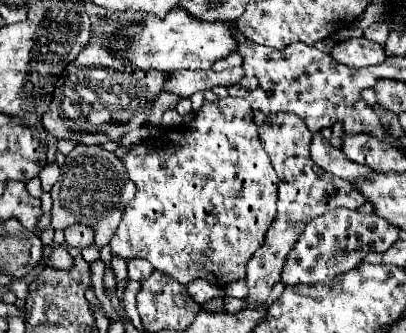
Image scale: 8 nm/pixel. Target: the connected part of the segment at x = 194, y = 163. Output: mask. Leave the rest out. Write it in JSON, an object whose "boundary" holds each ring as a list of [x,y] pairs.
{"boundary":[[[228,96],[228,98],[218,98],[216,102],[204,102],[192,120],[182,122],[182,126],[178,126],[174,130],[164,130],[164,132],[160,132],[154,138],[148,138],[144,142],[132,144],[130,152],[120,160],[128,170],[128,178],[136,184],[136,196],[134,196],[134,200],[130,200],[126,204],[122,220],[118,224],[118,230],[116,230],[114,238],[110,240],[112,256],[120,256],[124,260],[146,258],[156,270],[162,270],[164,274],[170,274],[180,284],[190,284],[196,278],[204,278],[212,286],[218,288],[218,286],[226,286],[234,280],[240,280],[240,278],[246,276],[246,262],[252,258],[254,250],[258,250],[258,246],[262,246],[262,238],[264,238],[270,222],[274,220],[274,212],[276,212],[276,174],[274,174],[274,168],[272,168],[270,160],[260,160],[258,126],[254,124],[252,108],[244,98]]]}

